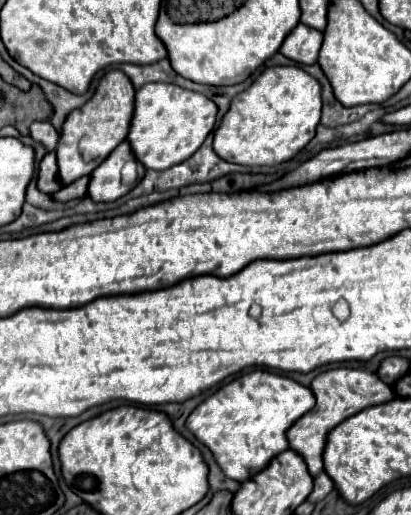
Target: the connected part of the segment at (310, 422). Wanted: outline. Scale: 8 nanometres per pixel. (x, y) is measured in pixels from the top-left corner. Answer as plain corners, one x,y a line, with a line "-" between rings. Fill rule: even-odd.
337,367
337,369
323,371
321,375
317,375
313,379
311,389
315,393
317,405
311,413
301,417
289,429
287,437
289,437
291,447
305,457
309,473
317,475
317,473
323,471
323,449
325,449
329,431
333,427
337,427
341,421
345,421
347,417
363,411
369,405
379,405
379,403
387,403
387,401
395,399
395,393
387,383
383,383
379,379
377,373
371,373
371,371
365,371
365,369
351,369
351,367

